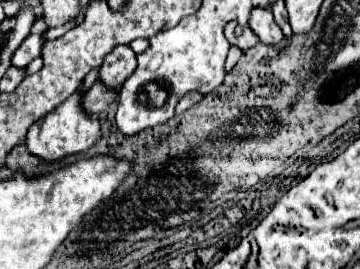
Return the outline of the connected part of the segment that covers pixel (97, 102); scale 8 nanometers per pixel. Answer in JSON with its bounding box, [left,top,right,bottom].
[82,81,118,115]

